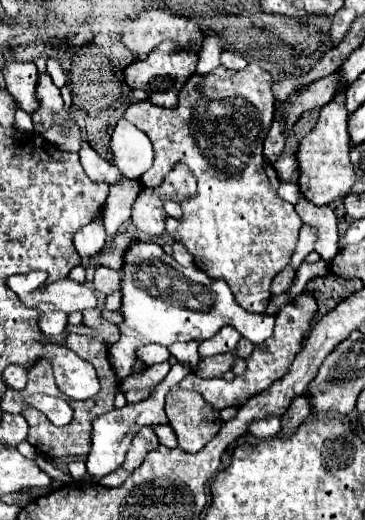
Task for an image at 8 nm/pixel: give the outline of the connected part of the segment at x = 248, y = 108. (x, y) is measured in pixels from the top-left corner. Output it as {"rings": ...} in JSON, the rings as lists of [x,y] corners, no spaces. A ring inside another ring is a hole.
{"rings":[[[248,64],[240,72],[218,66],[208,74],[194,74],[180,90],[176,108],[160,108],[146,100],[130,104],[124,114],[124,118],[136,124],[154,144],[154,166],[142,174],[142,186],[158,188],[164,182],[164,176],[174,168],[174,158],[182,158],[182,164],[188,164],[196,176],[198,190],[192,198],[180,204],[182,218],[178,220],[178,230],[172,238],[184,242],[188,252],[194,256],[194,264],[202,272],[210,278],[224,278],[234,292],[236,302],[248,312],[266,310],[270,300],[270,282],[286,268],[302,228],[302,220],[294,206],[278,198],[276,190],[280,178],[262,154],[264,138],[274,120],[274,96],[270,84],[272,76],[258,64]]]}

